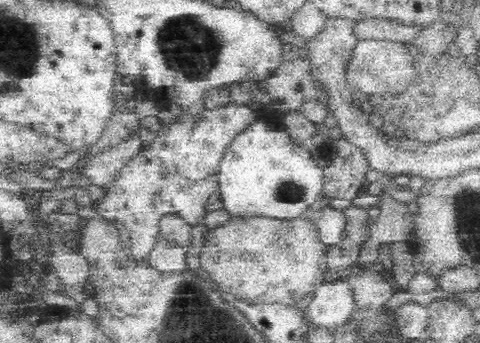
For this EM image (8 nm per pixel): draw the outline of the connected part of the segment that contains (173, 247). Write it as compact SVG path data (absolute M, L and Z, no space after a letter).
M158 232L146 262L150 268L162 273L186 271L186 244L184 240L174 242L162 232Z

